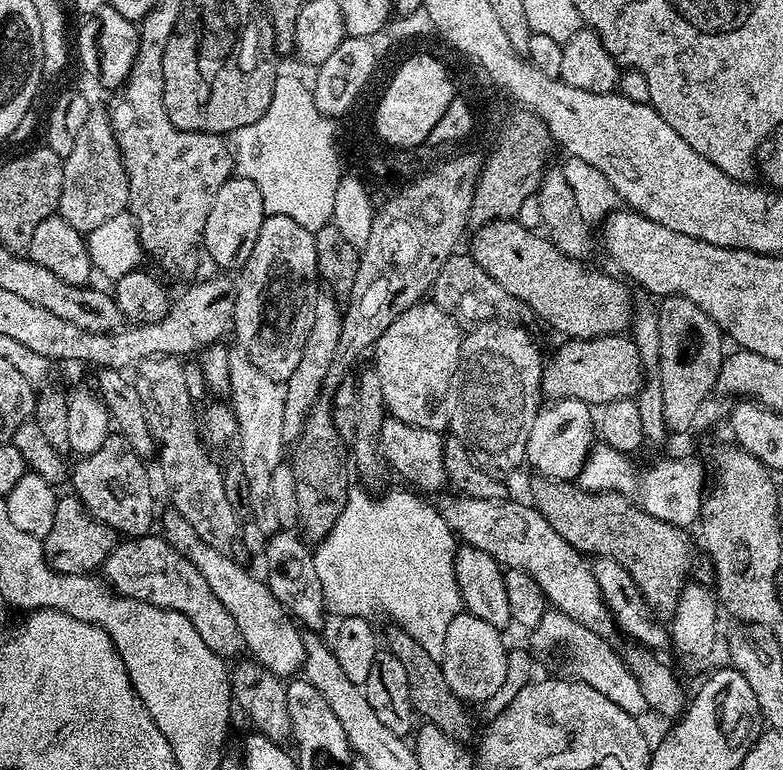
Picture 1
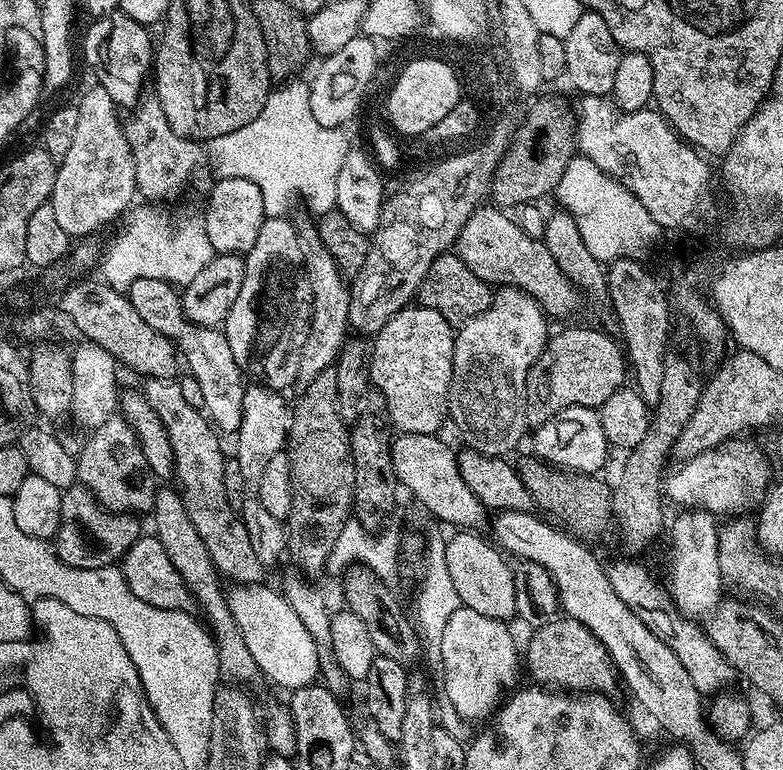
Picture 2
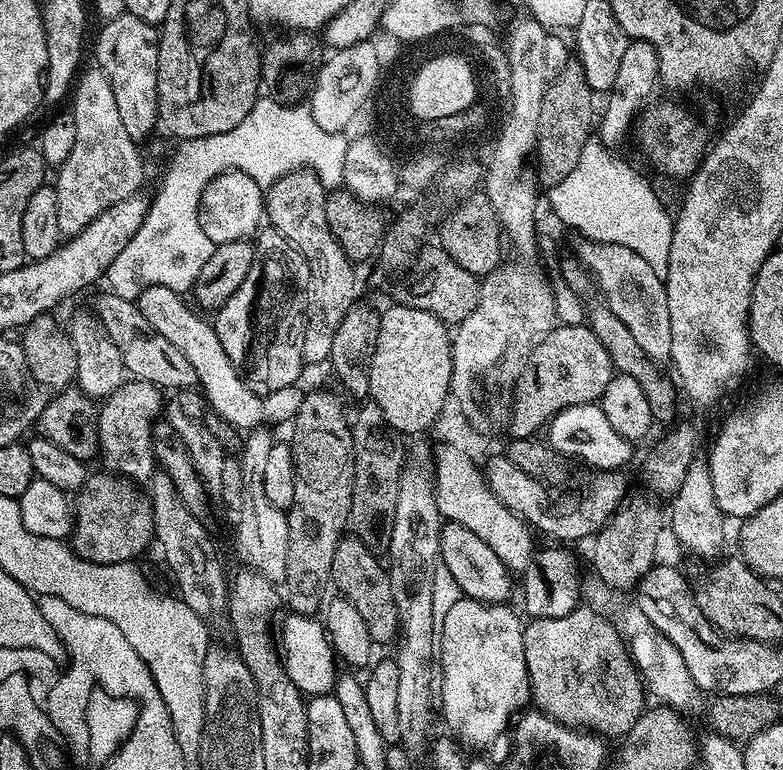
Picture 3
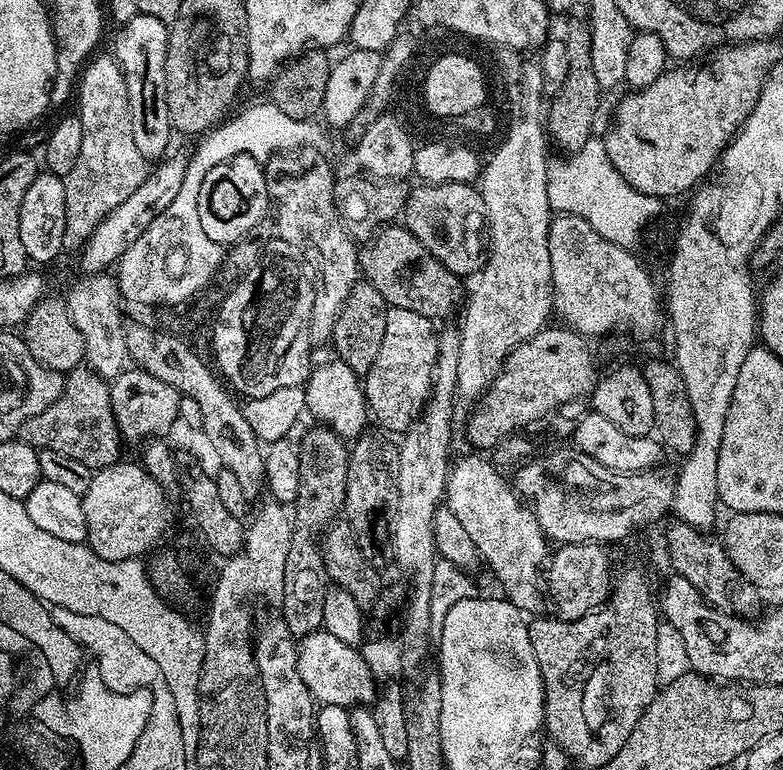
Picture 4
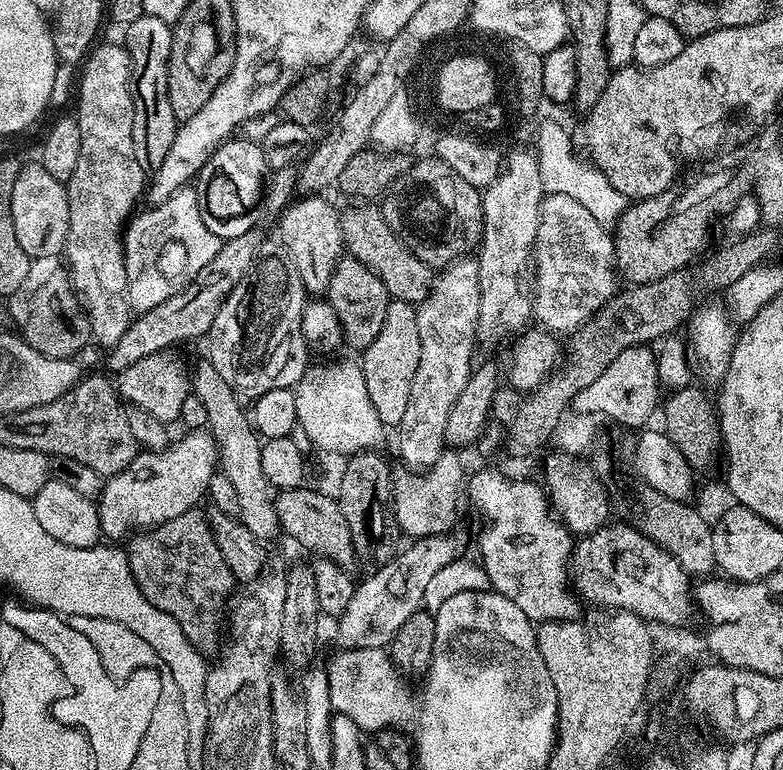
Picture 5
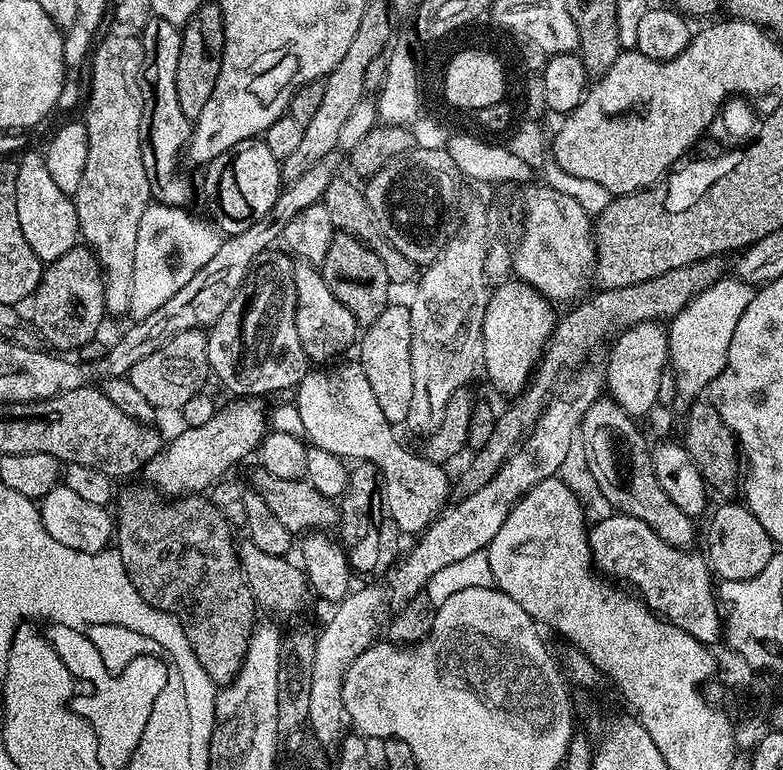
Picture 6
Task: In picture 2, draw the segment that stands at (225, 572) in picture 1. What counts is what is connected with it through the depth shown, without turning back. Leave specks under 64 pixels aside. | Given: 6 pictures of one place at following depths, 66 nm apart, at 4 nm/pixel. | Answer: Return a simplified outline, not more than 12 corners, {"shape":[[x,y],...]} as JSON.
{"shape":[[233,583],[230,614],[261,677],[285,690],[320,675],[290,602]]}

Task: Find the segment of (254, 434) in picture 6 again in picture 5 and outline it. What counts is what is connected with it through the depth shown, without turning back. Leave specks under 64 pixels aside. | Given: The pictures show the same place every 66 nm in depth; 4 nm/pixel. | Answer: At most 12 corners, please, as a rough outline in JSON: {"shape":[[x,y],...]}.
{"shape":[[202,430],[139,451],[105,481],[101,535],[173,521],[207,495],[219,463]]}

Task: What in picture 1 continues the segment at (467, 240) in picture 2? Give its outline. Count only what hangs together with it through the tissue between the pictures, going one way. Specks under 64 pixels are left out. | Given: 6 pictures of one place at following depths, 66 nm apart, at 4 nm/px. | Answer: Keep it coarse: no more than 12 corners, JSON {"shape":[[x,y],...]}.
{"shape":[[519,219],[475,229],[470,255],[569,339],[619,335],[630,296]]}

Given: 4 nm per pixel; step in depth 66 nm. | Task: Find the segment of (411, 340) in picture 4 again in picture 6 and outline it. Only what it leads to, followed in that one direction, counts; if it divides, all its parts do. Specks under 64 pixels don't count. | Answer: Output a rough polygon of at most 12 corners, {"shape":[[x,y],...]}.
{"shape":[[410,310],[363,329],[358,363],[382,414],[405,423],[413,397]]}

